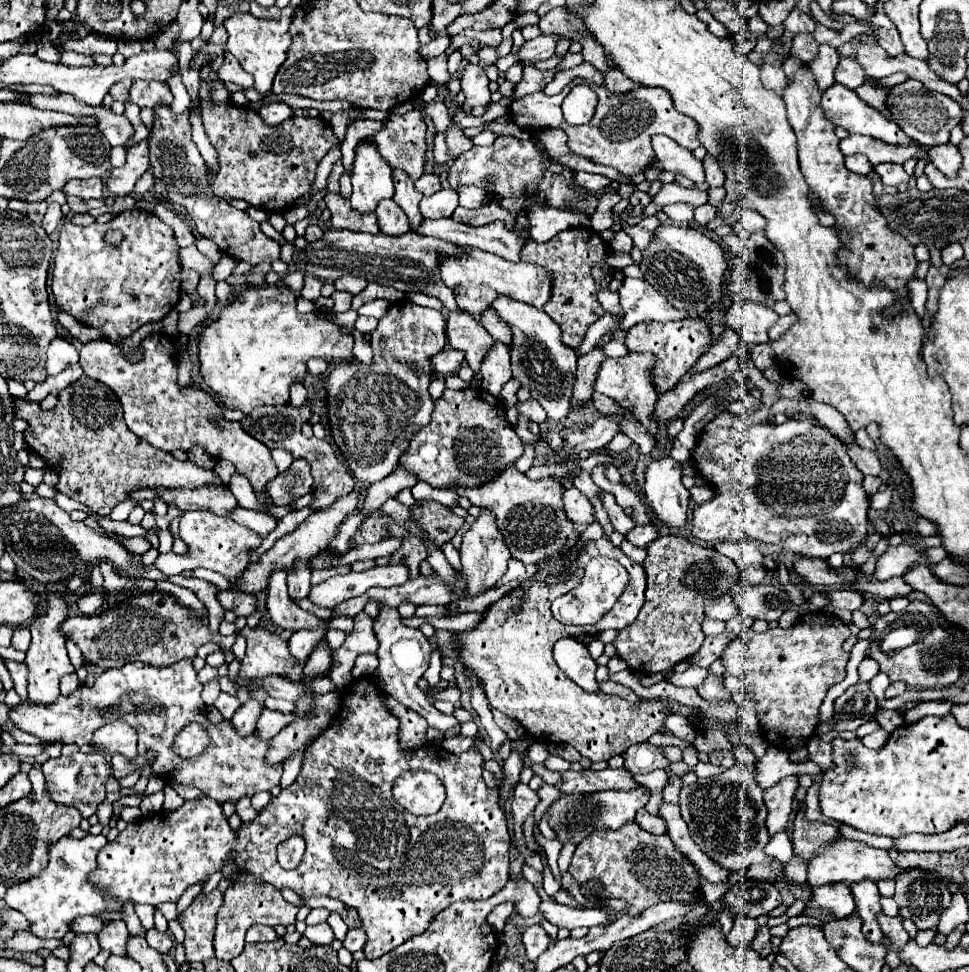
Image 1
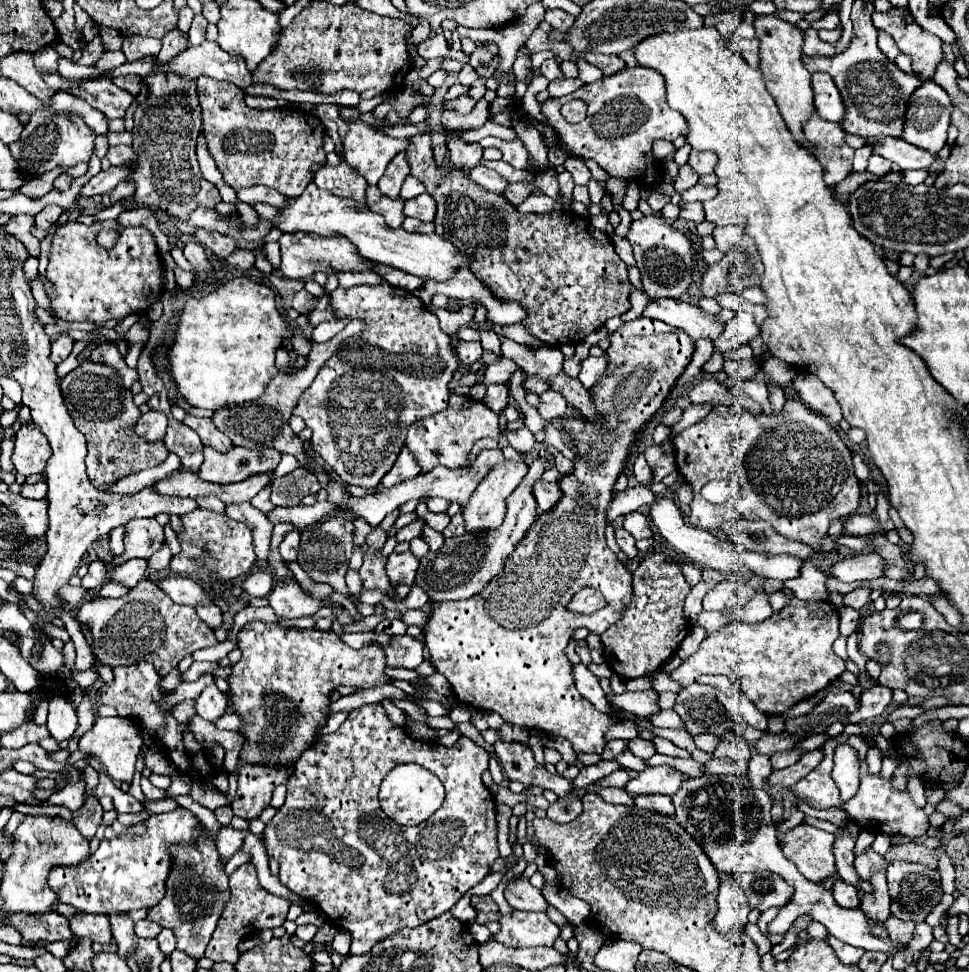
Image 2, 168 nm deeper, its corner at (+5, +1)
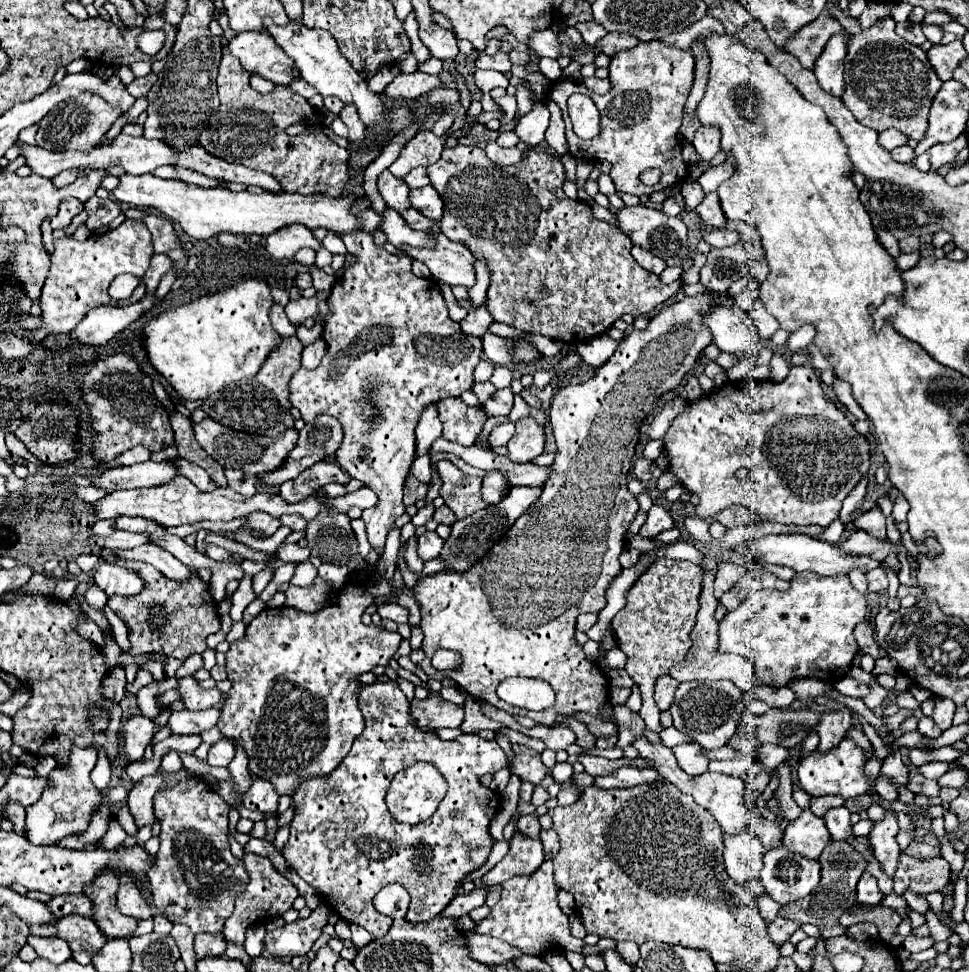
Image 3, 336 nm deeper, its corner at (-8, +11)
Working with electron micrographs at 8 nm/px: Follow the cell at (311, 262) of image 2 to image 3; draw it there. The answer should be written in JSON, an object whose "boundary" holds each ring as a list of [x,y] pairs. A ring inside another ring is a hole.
{"boundary":[[[289,224],[287,228],[279,228],[279,232],[267,236],[267,252],[279,260],[293,258],[295,252],[305,246],[317,250],[321,248],[321,242],[315,240],[311,230],[301,224]]]}

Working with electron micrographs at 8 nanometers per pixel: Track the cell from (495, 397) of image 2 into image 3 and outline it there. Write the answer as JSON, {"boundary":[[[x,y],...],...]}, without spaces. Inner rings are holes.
{"boundary":[[[511,388],[495,390],[487,402],[481,404],[483,412],[487,412],[487,418],[491,416],[507,416],[513,406],[513,392]]]}

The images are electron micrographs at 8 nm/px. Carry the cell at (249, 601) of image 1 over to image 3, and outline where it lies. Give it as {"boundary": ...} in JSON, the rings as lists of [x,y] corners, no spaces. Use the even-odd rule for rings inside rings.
{"boundary":[[[143,544],[143,546],[131,548],[131,550],[113,550],[113,554],[117,558],[123,558],[123,560],[147,562],[147,564],[155,566],[159,572],[163,572],[167,578],[177,580],[177,582],[187,580],[191,570],[193,570],[193,568],[181,564],[175,556],[171,556],[167,550],[163,550],[157,544]]]}

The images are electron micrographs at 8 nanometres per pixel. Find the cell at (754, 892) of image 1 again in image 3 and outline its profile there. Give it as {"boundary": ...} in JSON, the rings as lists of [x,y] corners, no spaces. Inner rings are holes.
{"boundary":[[[785,846],[773,848],[763,856],[761,882],[765,892],[779,904],[795,902],[817,888],[821,880],[821,864],[807,860]]]}

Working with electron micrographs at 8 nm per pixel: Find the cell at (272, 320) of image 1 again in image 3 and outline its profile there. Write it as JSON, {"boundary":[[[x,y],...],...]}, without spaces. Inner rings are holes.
{"boundary":[[[247,280],[239,286],[233,286],[225,292],[203,296],[191,304],[167,310],[157,318],[151,318],[141,328],[141,346],[151,362],[151,366],[171,384],[171,388],[183,400],[205,400],[217,390],[237,382],[241,378],[253,378],[261,364],[267,360],[269,352],[279,344],[279,334],[273,330],[269,322],[269,308],[273,306],[273,298],[269,286],[263,280]]]}

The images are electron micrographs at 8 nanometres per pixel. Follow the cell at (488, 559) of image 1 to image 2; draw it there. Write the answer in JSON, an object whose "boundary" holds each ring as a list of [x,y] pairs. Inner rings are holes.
{"boundary":[[[510,460],[492,468],[462,510],[466,532],[496,530],[506,514],[506,498],[522,482],[526,472],[528,466],[524,462]]]}

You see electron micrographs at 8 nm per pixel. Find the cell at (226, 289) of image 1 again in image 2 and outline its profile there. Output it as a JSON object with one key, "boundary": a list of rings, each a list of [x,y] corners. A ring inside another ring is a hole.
{"boundary":[[[180,268],[174,270],[175,280],[178,286],[182,289],[188,289],[192,286],[194,282],[194,275],[192,272],[184,271]]]}

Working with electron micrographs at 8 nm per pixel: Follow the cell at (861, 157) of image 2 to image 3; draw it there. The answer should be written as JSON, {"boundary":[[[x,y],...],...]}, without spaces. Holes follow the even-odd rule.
{"boundary":[[[887,130],[887,132],[881,132],[881,134],[879,134],[879,142],[881,142],[883,148],[893,150],[893,148],[897,148],[897,146],[907,144],[909,138],[907,138],[903,132],[899,132],[899,130]]]}

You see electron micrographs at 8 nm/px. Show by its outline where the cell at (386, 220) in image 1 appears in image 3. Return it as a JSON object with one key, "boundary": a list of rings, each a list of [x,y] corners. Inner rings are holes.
{"boundary":[[[385,170],[379,176],[379,192],[381,192],[383,200],[387,202],[387,206],[395,208],[397,212],[403,212],[403,210],[407,210],[411,206],[409,186],[401,178],[395,178],[389,170]]]}

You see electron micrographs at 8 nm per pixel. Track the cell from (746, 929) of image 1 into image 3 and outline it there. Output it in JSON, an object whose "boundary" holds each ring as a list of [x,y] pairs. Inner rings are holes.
{"boundary":[[[743,828],[739,834],[725,836],[723,834],[723,860],[727,874],[737,884],[747,884],[749,878],[757,878],[761,872],[761,858],[763,858],[763,846],[747,828]]]}

